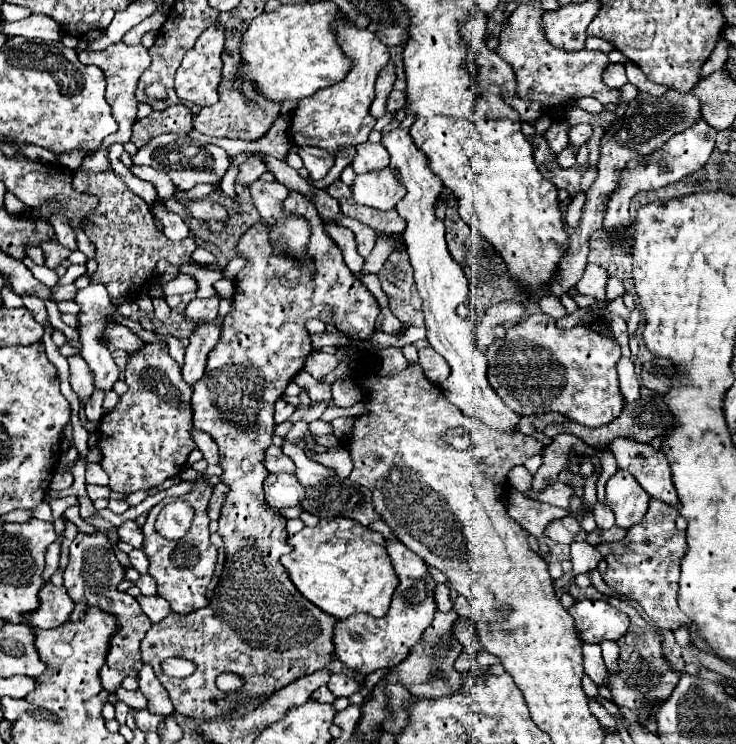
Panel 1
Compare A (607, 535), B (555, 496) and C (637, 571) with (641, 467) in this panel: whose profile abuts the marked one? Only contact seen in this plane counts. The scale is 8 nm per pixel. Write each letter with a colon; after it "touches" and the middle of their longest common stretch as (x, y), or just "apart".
A: apart
B: apart
C: touches (665, 502)

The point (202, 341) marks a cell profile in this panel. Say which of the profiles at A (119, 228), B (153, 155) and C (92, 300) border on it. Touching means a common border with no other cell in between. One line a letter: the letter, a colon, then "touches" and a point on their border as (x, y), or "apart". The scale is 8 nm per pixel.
A: apart
B: apart
C: apart

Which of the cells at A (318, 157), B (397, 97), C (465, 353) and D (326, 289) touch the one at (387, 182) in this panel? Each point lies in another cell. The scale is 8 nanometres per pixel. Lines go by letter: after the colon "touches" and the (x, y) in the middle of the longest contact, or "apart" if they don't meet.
A: apart
B: apart
C: touches (400, 183)
D: apart

